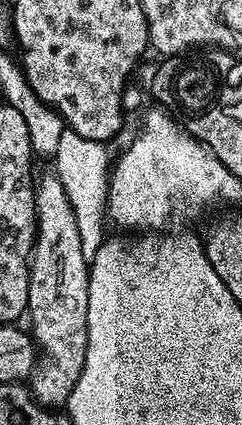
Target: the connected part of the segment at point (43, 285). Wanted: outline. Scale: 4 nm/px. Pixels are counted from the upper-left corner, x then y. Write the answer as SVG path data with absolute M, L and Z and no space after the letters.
M54 172L35 181L35 246L29 262L29 333L37 346L37 364L29 376L29 392L40 405L66 406L85 367L89 315L89 263L81 253L80 236L65 187Z

